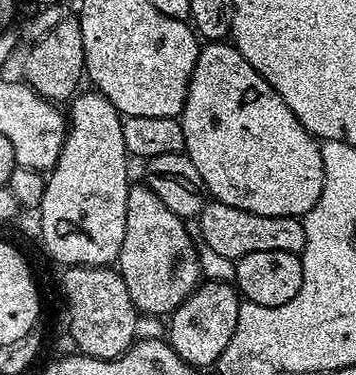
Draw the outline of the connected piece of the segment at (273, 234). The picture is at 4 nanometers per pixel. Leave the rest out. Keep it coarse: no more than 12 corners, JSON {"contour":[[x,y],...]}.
{"contour":[[208,201],[202,246],[245,253],[302,256],[302,218],[265,217]]}

